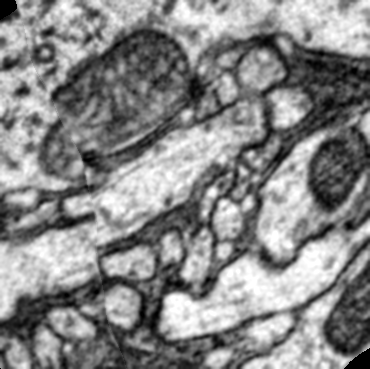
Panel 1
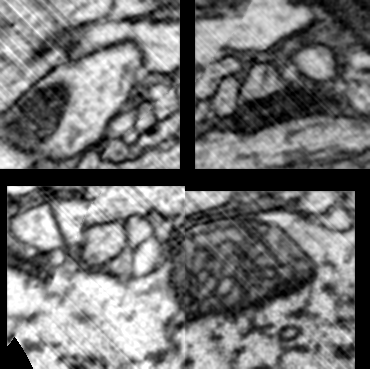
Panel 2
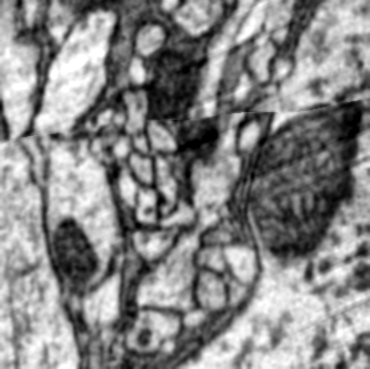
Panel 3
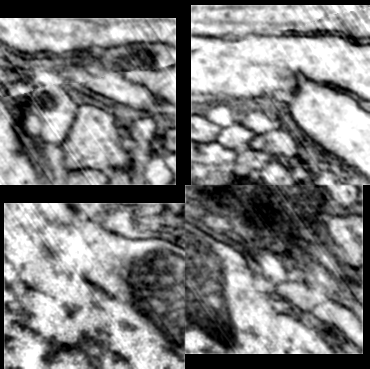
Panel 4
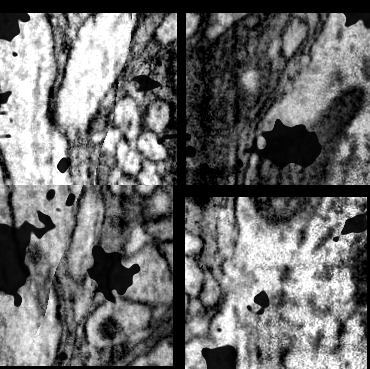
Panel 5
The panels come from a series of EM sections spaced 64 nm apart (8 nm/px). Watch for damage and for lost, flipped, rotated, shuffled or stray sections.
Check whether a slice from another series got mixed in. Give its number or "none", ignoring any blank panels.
none

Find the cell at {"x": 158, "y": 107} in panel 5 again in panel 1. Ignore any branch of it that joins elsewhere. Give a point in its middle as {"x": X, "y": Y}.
{"x": 137, "y": 263}

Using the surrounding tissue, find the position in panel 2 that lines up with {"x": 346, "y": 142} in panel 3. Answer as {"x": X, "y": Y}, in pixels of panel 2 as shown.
{"x": 284, "y": 288}

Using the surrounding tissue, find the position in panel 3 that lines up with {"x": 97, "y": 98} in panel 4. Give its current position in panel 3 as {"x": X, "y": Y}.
{"x": 124, "y": 293}

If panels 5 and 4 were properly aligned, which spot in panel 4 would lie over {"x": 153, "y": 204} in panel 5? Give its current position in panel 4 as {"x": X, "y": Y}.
{"x": 155, "y": 167}

